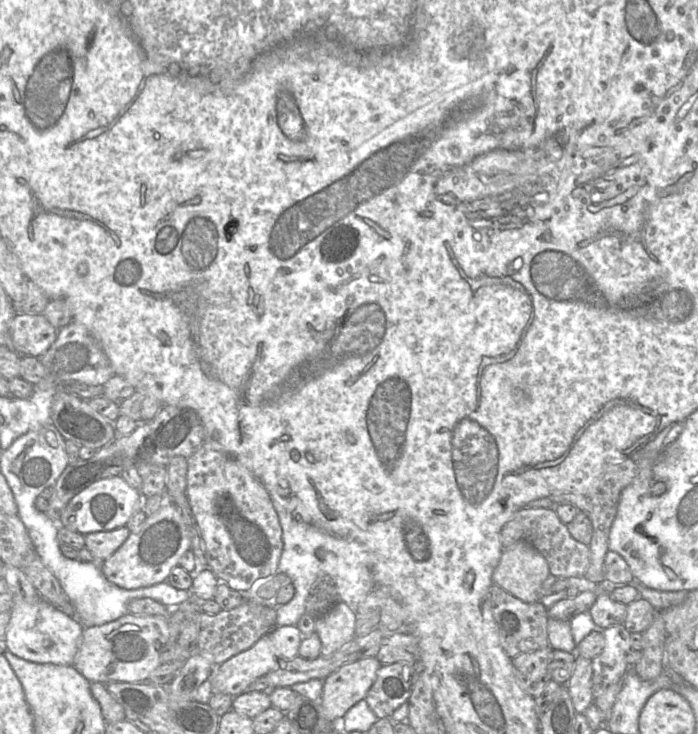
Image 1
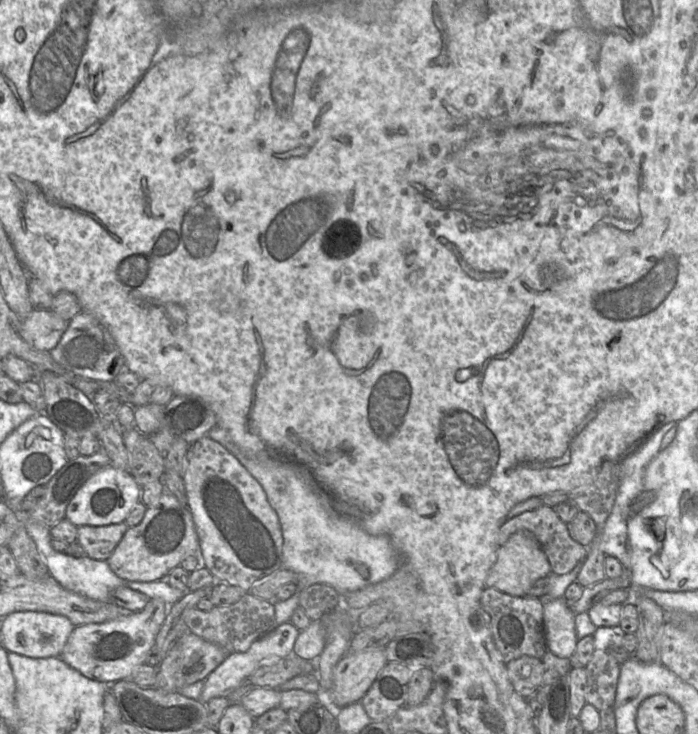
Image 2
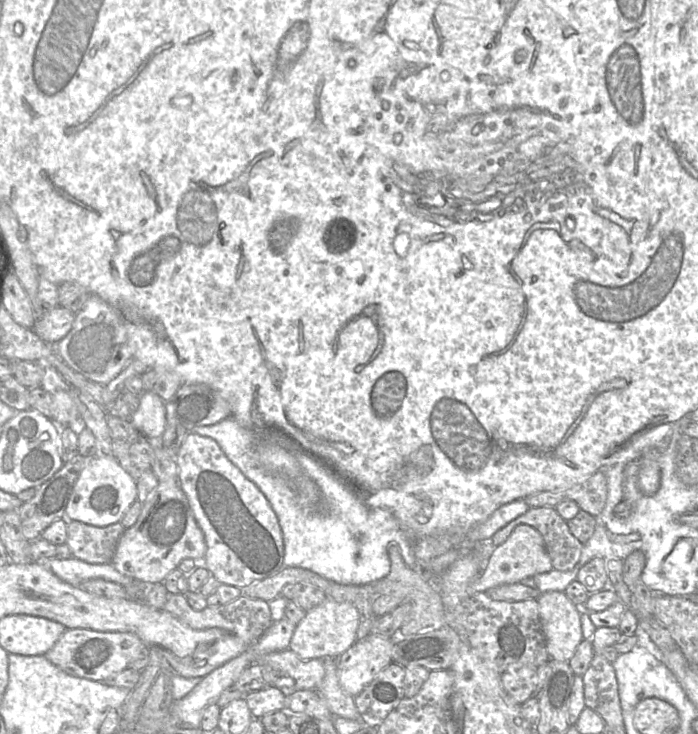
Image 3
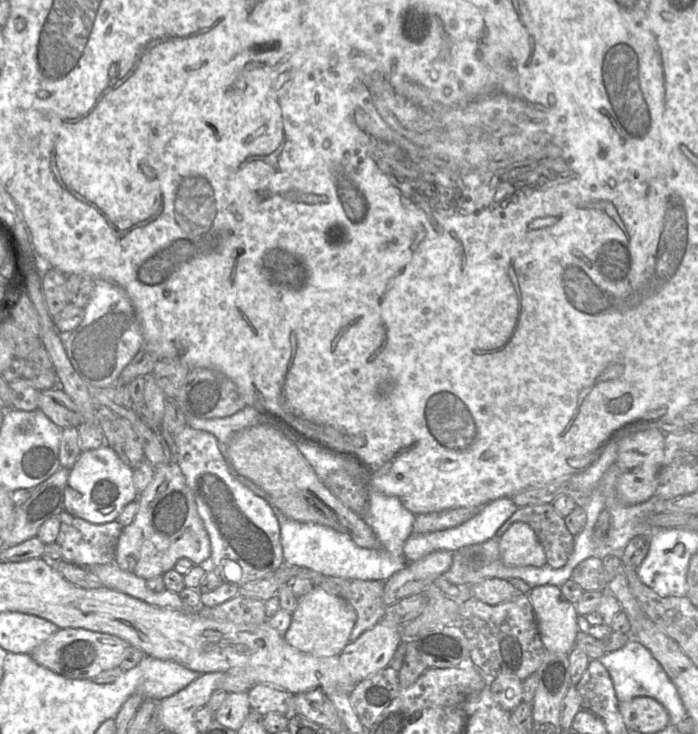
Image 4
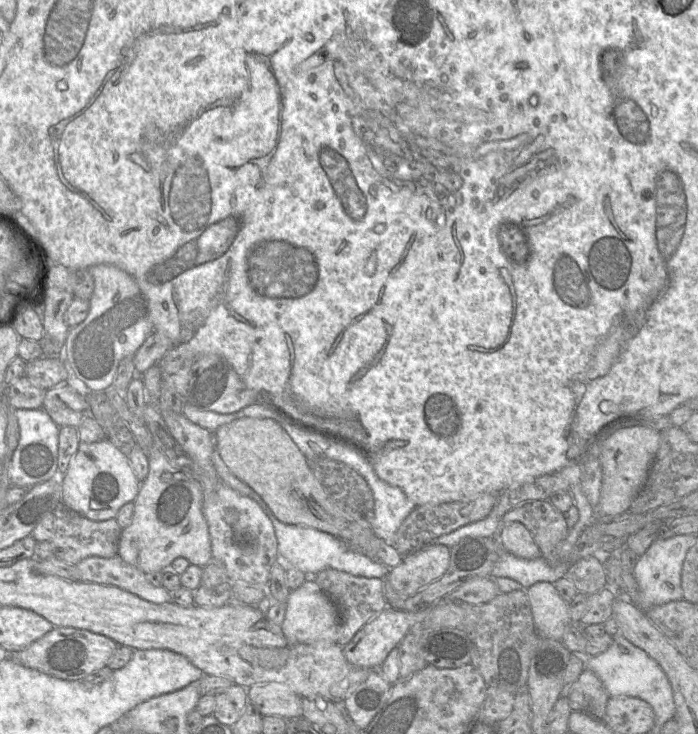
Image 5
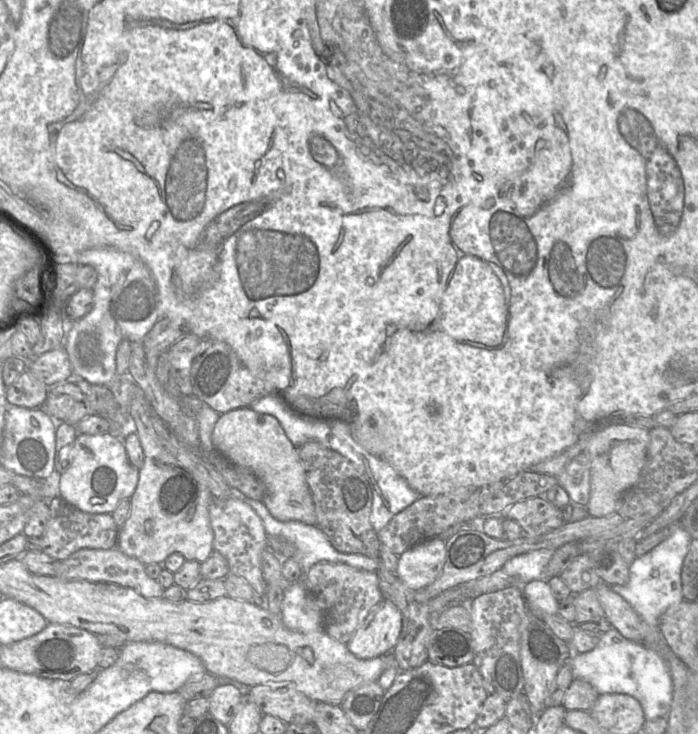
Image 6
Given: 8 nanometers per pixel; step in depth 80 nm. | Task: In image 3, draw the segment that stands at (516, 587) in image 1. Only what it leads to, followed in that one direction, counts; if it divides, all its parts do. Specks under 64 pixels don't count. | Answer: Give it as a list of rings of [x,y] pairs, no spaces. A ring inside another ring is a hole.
[[[520,524],[513,529],[505,542],[494,547],[485,568],[468,587],[468,593],[471,596],[500,585],[520,583],[525,578],[549,572],[552,569],[551,560],[540,533],[527,524]]]

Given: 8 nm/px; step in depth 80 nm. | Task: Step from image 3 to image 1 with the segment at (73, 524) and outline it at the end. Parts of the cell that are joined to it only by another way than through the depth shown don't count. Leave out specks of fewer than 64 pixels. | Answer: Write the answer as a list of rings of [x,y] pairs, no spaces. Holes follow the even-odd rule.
[[[127,526],[111,531],[89,533],[85,535],[85,547],[96,562],[101,564],[121,547],[129,535]]]

